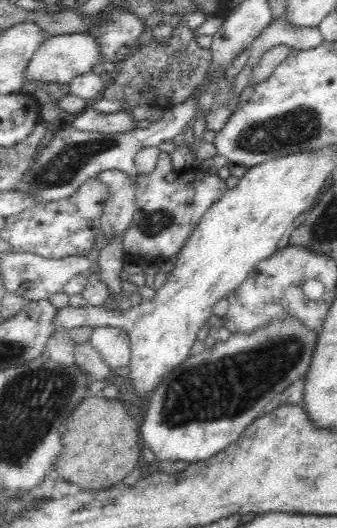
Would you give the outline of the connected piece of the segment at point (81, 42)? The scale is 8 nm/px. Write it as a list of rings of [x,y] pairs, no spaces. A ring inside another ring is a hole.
[[[72,33],[64,35],[53,35],[44,39],[40,47],[32,55],[26,71],[24,71],[24,81],[34,79],[36,81],[56,81],[59,84],[69,84],[74,77],[92,72],[95,65],[103,63],[100,54],[100,44],[96,36],[86,33]]]

